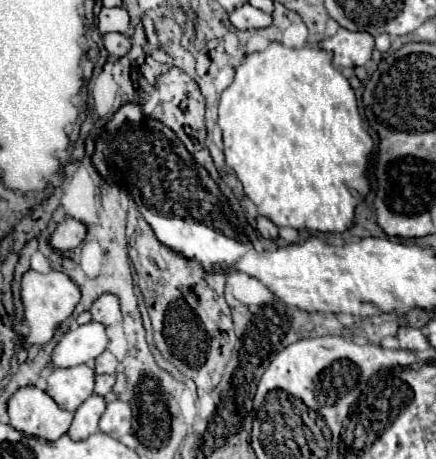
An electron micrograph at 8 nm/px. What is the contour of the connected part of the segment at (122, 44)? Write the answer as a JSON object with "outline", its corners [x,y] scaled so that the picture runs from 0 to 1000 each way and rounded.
{"outline":[[[248,72],[239,76],[239,102],[257,124],[284,124],[298,111],[298,81],[280,72]]]}

